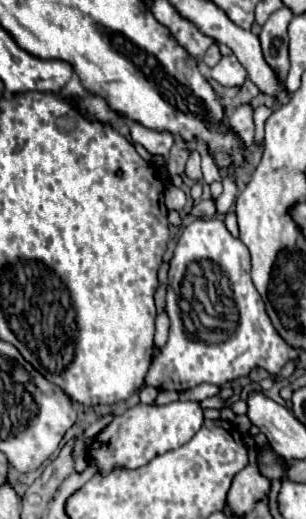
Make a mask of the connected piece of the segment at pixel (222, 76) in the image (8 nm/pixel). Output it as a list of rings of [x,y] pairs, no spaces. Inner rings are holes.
[[[231,54],[231,56],[223,56],[221,62],[211,70],[211,78],[221,86],[243,86],[243,82],[247,80],[247,70]]]

